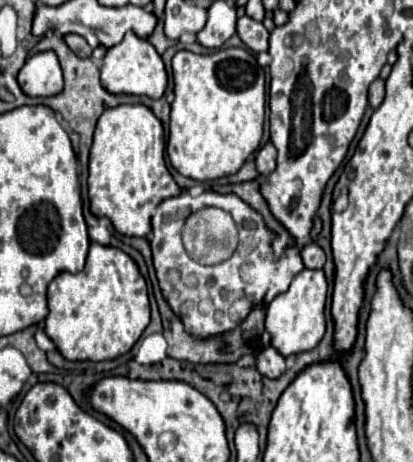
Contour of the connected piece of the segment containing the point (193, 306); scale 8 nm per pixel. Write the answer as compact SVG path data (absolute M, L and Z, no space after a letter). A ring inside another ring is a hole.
M184 191L178 197L170 197L158 205L156 215L152 217L152 257L156 275L162 287L164 299L170 303L172 311L182 319L186 329L196 337L206 337L218 331L226 331L236 327L246 319L254 303L260 299L270 301L276 289L276 261L272 255L272 233L266 229L262 217L246 205L236 195L220 195L212 191L204 191L198 197L192 197ZM204 207L218 207L228 211L238 227L240 243L238 253L234 253L228 261L220 265L202 265L194 261L184 245L182 245L182 227L188 215L200 211Z

